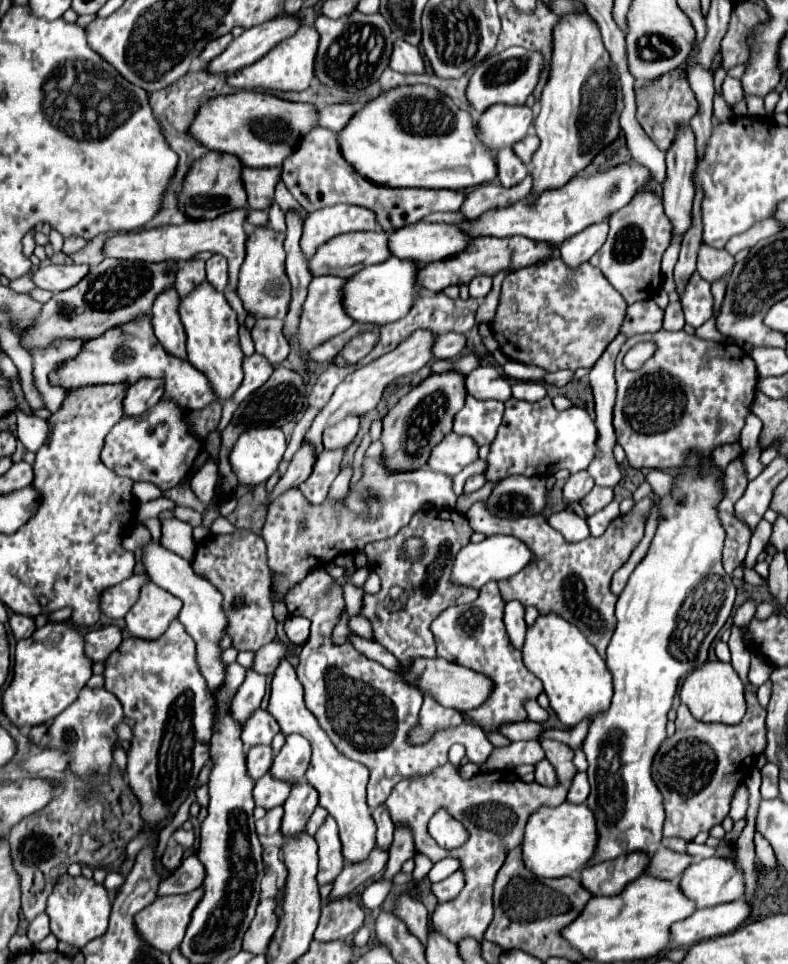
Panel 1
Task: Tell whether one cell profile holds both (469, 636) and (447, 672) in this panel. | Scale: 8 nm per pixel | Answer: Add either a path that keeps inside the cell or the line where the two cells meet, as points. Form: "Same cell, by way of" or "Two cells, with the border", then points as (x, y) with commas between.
Two cells, with the border (438, 657), (454, 664), (460, 664), (460, 666), (474, 670), (474, 672), (482, 673), (490, 679)

